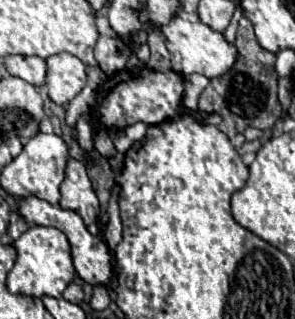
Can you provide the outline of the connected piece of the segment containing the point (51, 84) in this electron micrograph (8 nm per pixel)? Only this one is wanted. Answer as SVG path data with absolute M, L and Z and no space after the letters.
M59 53L47 59L45 87L53 103L65 107L85 87L85 83L85 65L75 55Z

